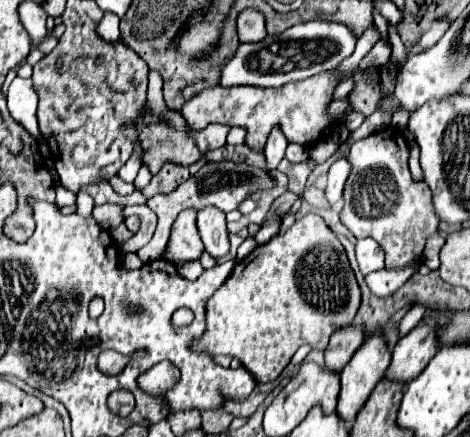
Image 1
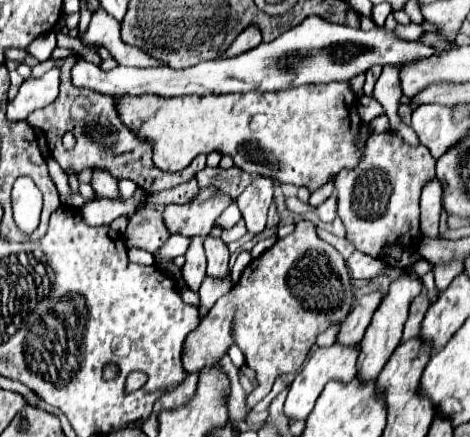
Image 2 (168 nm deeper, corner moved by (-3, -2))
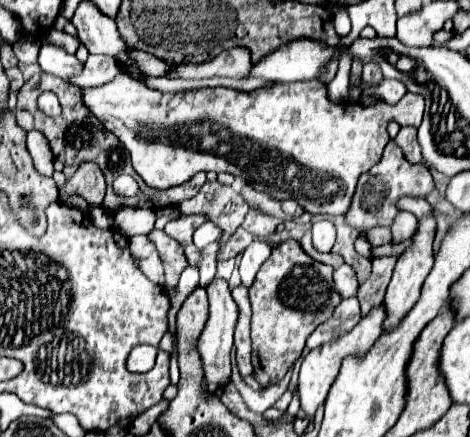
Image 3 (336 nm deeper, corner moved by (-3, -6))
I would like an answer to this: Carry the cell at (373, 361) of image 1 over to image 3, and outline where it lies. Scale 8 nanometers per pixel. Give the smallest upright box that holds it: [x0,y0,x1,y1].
[385,216,437,330]

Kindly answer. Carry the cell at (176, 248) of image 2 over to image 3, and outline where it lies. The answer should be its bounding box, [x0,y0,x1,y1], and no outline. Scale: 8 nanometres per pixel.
[193,222,221,248]

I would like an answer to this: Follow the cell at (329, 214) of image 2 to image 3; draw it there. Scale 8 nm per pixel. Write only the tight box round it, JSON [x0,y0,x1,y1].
[313,220,335,252]

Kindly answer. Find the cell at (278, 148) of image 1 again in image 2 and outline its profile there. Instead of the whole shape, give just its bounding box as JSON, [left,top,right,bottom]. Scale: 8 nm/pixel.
[235,176,275,234]

